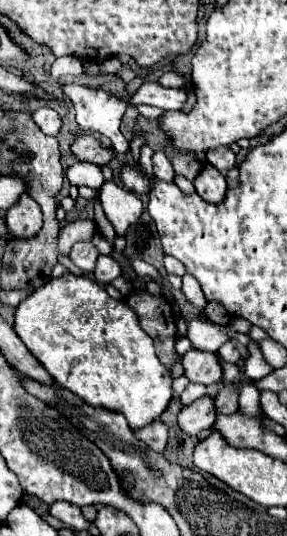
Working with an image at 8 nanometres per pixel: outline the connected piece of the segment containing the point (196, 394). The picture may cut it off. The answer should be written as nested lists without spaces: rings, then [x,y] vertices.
[[[191,382],[191,384],[183,390],[183,394],[181,394],[181,402],[183,402],[183,404],[191,404],[191,402],[195,402],[197,398],[201,398],[201,396],[205,396],[205,394],[207,394],[207,388],[205,388],[203,384]]]

